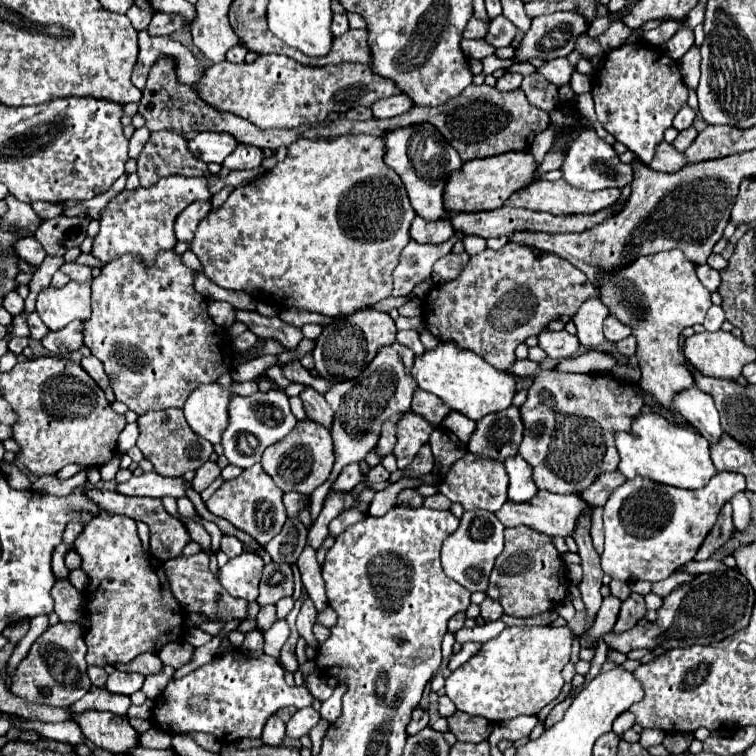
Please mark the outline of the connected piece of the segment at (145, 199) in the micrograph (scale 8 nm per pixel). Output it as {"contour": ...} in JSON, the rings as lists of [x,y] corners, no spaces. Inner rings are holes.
{"contour":[[[223,172],[219,174],[205,174],[205,176],[167,176],[159,178],[149,188],[135,188],[135,190],[121,190],[115,198],[111,198],[101,212],[99,224],[101,230],[93,238],[93,250],[91,254],[99,258],[101,262],[117,260],[123,254],[137,254],[141,256],[145,266],[153,266],[159,252],[173,250],[177,244],[175,238],[175,222],[177,216],[195,200],[211,200],[209,192],[209,180],[211,178],[221,178]]]}

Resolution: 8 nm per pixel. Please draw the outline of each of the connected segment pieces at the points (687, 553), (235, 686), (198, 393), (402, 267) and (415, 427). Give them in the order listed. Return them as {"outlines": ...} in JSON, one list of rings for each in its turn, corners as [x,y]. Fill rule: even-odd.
{"outlines":[[[[717,472],[709,484],[699,490],[665,486],[647,478],[627,480],[621,488],[613,490],[603,506],[603,572],[621,582],[665,580],[675,568],[693,560],[703,538],[711,530],[719,508],[741,490],[745,490],[745,476],[737,472]]],[[[227,652],[215,656],[209,664],[191,674],[169,682],[155,700],[153,718],[159,728],[169,734],[197,730],[229,744],[241,738],[259,738],[267,718],[285,706],[311,706],[311,694],[301,686],[289,686],[275,658],[267,654],[249,658],[243,652]]],[[[217,382],[203,384],[191,392],[183,406],[191,430],[211,444],[221,442],[221,432],[227,424],[227,402],[233,390],[241,394],[253,394],[255,382],[233,382],[229,388],[221,388]]],[[[453,238],[443,244],[417,244],[415,240],[409,240],[409,244],[401,250],[399,264],[393,270],[393,292],[391,296],[405,296],[411,294],[411,290],[431,278],[433,266],[439,258],[447,256],[453,248]]],[[[405,412],[397,422],[397,444],[395,444],[395,458],[397,466],[405,468],[417,456],[417,452],[429,442],[429,436],[437,430],[437,426],[429,424],[423,416],[415,412]]]]}

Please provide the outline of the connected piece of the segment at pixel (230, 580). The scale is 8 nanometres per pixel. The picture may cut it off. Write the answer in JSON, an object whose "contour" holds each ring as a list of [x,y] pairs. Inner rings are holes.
{"contour":[[[243,552],[231,558],[219,570],[219,582],[231,596],[245,598],[247,602],[251,602],[257,598],[257,584],[261,580],[263,566],[265,564],[261,556],[253,552]]]}

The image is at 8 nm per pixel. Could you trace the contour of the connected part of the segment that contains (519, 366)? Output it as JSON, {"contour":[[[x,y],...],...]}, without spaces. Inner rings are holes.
{"contour":[[[517,360],[517,364],[513,366],[515,376],[535,376],[539,372],[541,372],[541,366],[531,360]]]}

